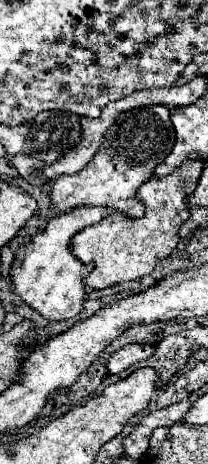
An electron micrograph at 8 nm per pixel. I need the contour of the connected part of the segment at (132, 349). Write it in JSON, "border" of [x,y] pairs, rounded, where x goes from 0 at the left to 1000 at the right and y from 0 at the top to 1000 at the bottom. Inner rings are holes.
{"border":[[[615,741],[529,767],[529,776],[510,780],[519,806],[577,806],[587,797],[625,793],[635,784],[654,784],[673,776],[721,772],[731,763],[740,763],[731,741]]]}

